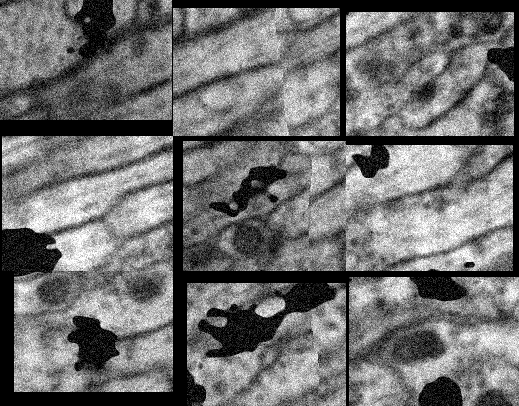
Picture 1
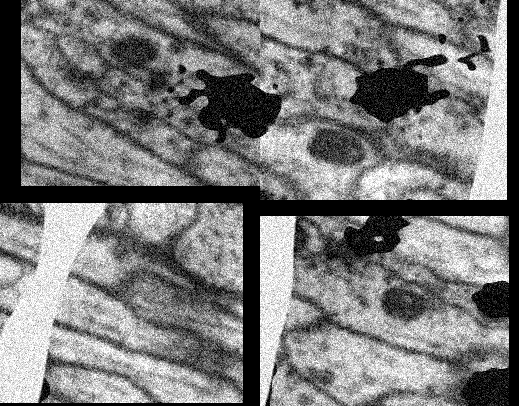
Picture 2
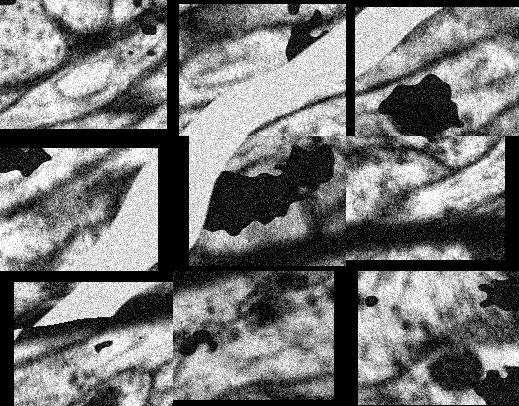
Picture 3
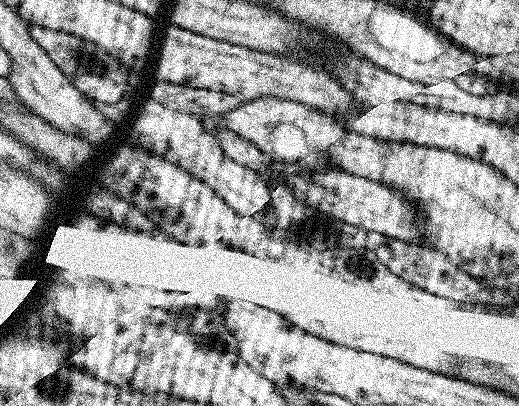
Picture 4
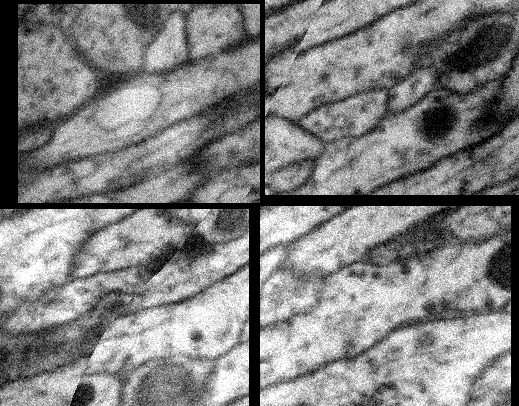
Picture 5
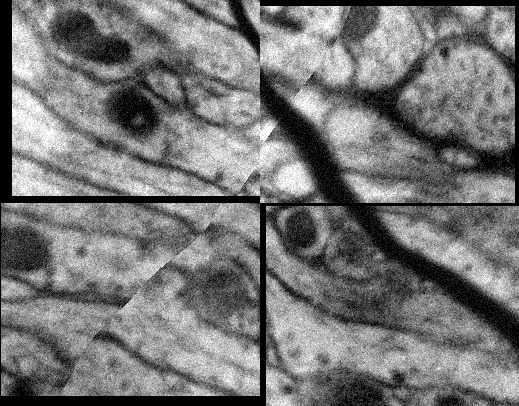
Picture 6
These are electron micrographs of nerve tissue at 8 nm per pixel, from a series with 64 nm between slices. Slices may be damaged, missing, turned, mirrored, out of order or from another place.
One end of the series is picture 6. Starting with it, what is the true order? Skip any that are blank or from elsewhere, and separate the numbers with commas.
6, 5, 4, 3, 2, 1

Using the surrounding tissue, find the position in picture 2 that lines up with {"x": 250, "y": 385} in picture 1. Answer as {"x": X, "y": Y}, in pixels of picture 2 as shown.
{"x": 297, "y": 375}

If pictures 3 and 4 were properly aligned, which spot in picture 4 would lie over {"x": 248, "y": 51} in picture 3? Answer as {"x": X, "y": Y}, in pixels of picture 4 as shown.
{"x": 249, "y": 15}

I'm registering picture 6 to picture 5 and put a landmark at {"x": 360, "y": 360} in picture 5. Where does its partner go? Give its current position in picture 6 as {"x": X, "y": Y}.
{"x": 153, "y": 373}

